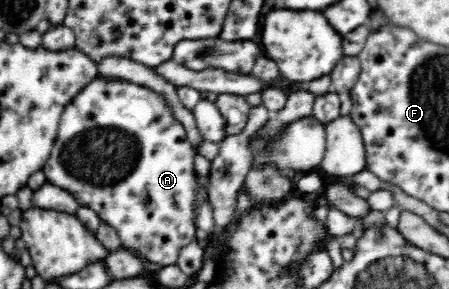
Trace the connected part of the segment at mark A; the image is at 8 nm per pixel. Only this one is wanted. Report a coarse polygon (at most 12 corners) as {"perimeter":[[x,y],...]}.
{"perimeter":[[98,74],[43,168],[123,248],[195,238],[195,148],[160,93]]}

